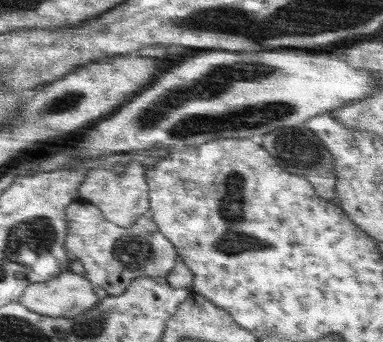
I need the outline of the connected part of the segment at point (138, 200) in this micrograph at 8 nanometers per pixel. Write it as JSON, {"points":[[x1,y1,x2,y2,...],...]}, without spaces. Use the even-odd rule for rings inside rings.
{"points":[[131,160,125,173,117,175,115,170,90,169,87,178,79,184,79,199,93,203,105,213,107,219,120,226,131,226,139,216,149,214,148,187,145,182,145,166]]}

